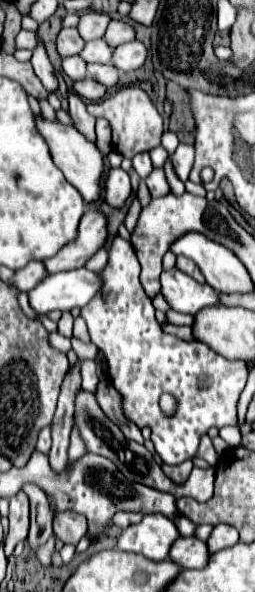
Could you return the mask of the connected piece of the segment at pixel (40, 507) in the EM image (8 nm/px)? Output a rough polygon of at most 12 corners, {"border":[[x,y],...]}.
{"border":[[36,485],[22,489],[30,497],[30,547],[52,537],[50,501]]}

